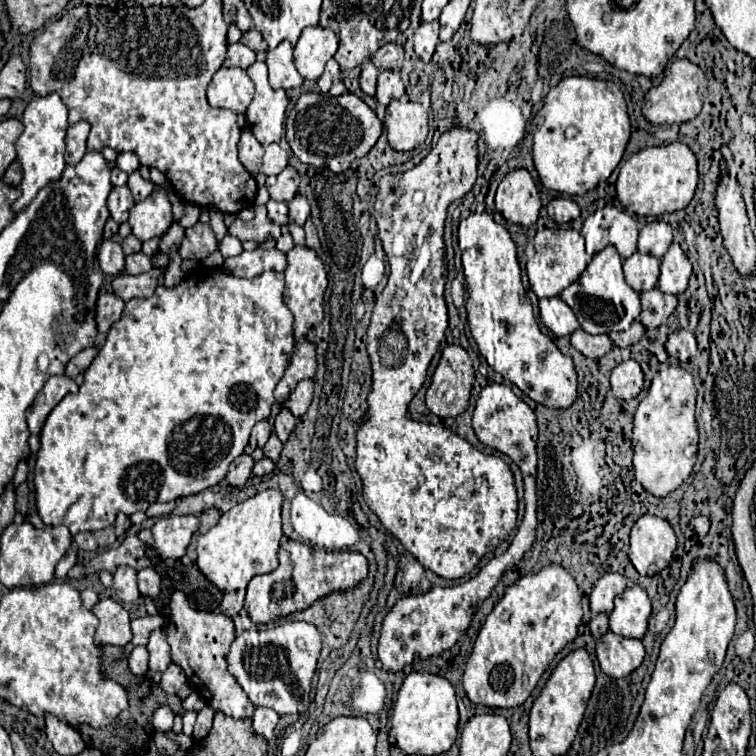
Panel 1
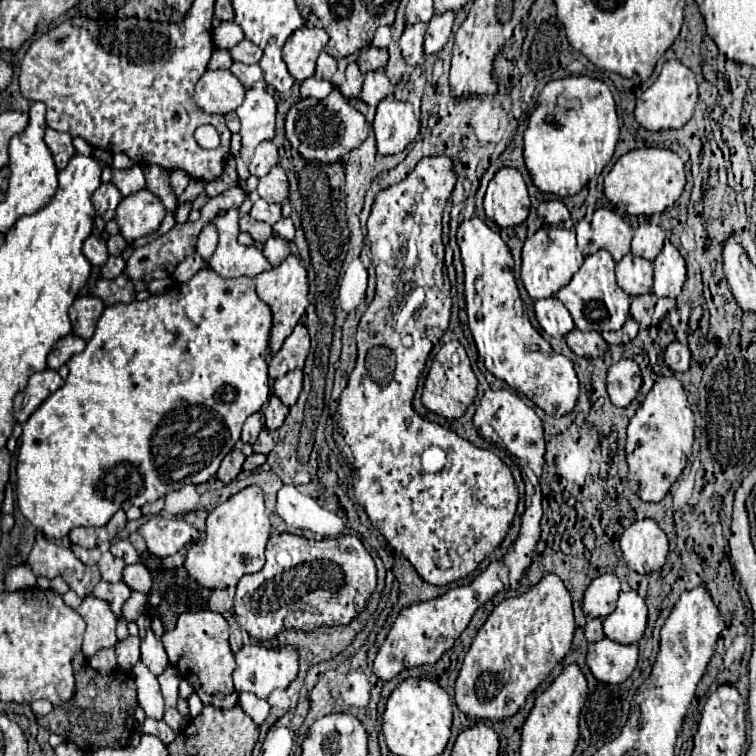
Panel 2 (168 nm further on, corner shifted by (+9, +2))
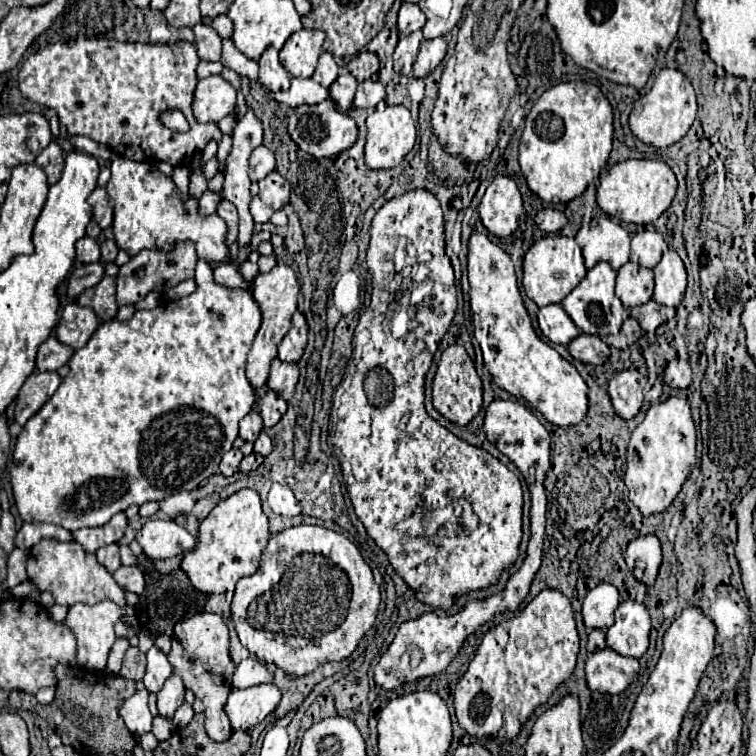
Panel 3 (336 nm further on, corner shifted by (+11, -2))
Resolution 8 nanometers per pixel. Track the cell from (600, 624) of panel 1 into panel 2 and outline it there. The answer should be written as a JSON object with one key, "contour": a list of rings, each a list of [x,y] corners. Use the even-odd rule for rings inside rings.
{"contour":[[[593,618],[593,620],[587,620],[585,624],[585,638],[589,642],[597,642],[601,640],[605,634],[603,634],[603,620],[601,618]]]}

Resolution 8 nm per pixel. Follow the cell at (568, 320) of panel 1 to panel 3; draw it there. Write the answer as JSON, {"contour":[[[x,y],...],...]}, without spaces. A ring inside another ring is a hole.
{"contour":[[[559,304],[543,306],[537,314],[537,320],[541,334],[549,338],[553,344],[569,344],[575,336],[579,336],[577,326]]]}

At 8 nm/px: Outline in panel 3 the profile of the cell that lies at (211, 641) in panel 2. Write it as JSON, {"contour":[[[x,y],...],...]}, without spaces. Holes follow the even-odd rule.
{"contour":[[[195,614],[193,618],[181,620],[175,624],[173,646],[167,654],[173,672],[183,678],[185,688],[189,688],[195,698],[199,698],[205,706],[205,730],[209,738],[215,742],[225,742],[231,734],[231,724],[225,714],[227,696],[231,692],[231,676],[235,672],[235,664],[229,656],[229,632],[221,616],[217,614]]]}

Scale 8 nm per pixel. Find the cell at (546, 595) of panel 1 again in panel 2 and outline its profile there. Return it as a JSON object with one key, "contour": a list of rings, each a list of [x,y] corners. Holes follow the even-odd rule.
{"contour":[[[547,574],[523,596],[515,596],[503,600],[487,618],[483,628],[477,632],[455,682],[455,702],[459,710],[473,720],[507,720],[515,716],[523,704],[527,702],[529,694],[549,678],[553,668],[567,656],[571,650],[571,640],[575,632],[573,608],[571,608],[571,594],[561,582],[559,576]]]}

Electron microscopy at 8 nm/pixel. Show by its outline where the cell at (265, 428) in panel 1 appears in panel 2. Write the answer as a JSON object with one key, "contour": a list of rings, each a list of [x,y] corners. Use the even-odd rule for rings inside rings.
{"contour":[[[251,414],[251,416],[245,420],[245,424],[243,424],[241,440],[243,440],[243,442],[249,442],[249,444],[255,444],[261,430],[263,430],[263,418],[261,418],[261,414]]]}

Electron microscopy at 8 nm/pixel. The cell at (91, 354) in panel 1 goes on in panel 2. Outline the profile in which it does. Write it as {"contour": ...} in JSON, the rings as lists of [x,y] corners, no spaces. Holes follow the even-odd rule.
{"contour":[[[75,334],[63,336],[61,340],[55,342],[53,350],[49,352],[49,356],[47,356],[47,366],[53,368],[53,370],[57,370],[57,368],[63,366],[73,354],[83,352],[83,348],[85,348],[85,340],[83,340],[83,338],[79,338],[79,336],[75,336]]]}

